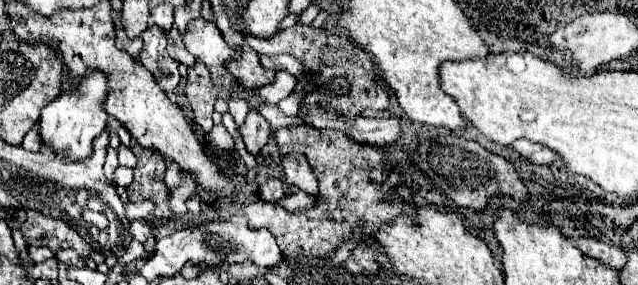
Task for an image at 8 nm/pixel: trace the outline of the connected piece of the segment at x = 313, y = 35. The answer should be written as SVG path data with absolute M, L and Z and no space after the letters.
M294 25L290 29L274 33L270 39L260 39L250 33L246 33L244 37L256 53L290 53L312 73L316 73L314 81L318 81L318 85L314 93L306 97L306 105L334 109L344 115L360 115L364 109L388 109L390 93L378 85L378 77L374 73L374 57L370 57L370 53L362 53L362 49L358 49L358 45L354 45L352 41L346 41L346 37L328 33L326 29L312 29L308 25Z

